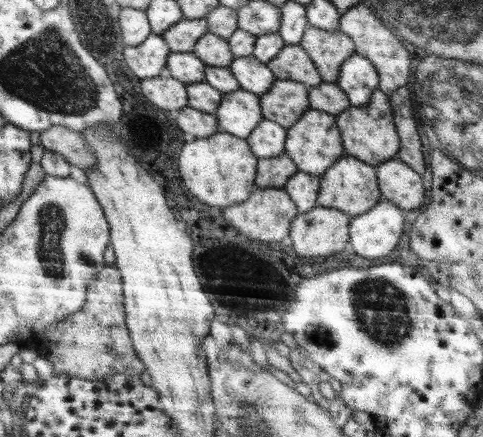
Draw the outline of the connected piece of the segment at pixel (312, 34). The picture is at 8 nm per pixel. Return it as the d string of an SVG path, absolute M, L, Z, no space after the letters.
M309 26L304 32L300 45L307 51L310 59L315 63L322 83L338 83L343 64L356 52L355 41L352 37L338 30L326 31Z

